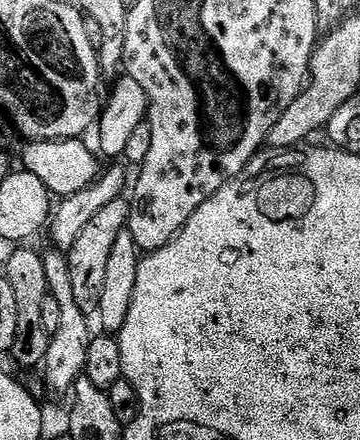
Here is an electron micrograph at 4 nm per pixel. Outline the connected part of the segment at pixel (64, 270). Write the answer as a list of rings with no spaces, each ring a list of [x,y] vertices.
[[[57,249],[50,252],[45,255],[43,270],[47,272],[49,295],[55,297],[55,302],[59,305],[59,329],[55,329],[55,333],[49,337],[47,357],[43,364],[43,372],[45,371],[43,382],[50,392],[54,391],[55,394],[61,395],[64,391],[66,394],[72,389],[78,379],[85,374],[87,345],[91,338],[91,330],[89,331],[91,319],[83,313],[83,309],[79,309],[79,305],[75,302],[68,258]]]

